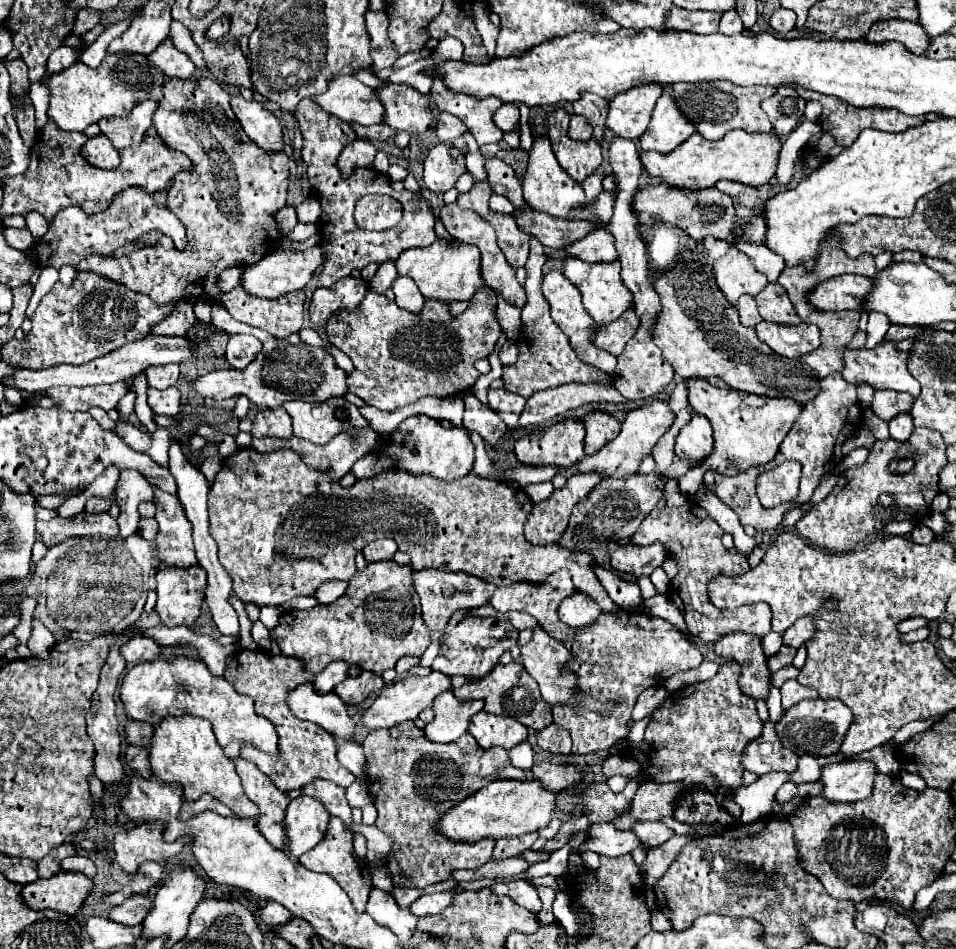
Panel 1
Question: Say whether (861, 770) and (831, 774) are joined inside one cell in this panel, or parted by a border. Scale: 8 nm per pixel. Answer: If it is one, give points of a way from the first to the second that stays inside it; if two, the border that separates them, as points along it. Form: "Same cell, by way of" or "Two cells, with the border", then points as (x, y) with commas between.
Same cell, by way of (839, 771)

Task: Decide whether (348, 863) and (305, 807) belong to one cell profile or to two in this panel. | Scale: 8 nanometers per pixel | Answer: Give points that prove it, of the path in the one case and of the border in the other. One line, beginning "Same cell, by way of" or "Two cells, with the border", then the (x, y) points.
Two cells, with the border (316, 846), (324, 838), (331, 816)

